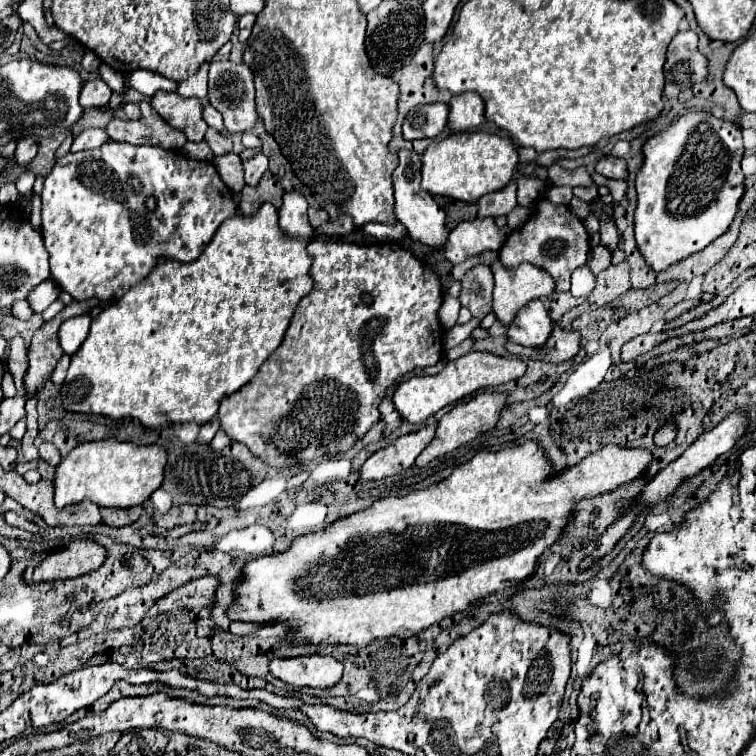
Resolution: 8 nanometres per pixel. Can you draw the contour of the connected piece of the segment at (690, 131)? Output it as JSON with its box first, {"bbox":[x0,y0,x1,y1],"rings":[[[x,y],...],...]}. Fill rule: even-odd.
{"bbox":[634,112,744,270],"rings":[[[686,112],[664,132],[644,142],[644,162],[636,174],[638,204],[634,212],[634,234],[638,250],[642,252],[650,268],[666,270],[670,262],[684,260],[704,250],[728,230],[738,210],[738,202],[744,194],[744,174],[740,170],[742,152],[744,146],[740,128],[732,122],[718,120],[706,112]]]}

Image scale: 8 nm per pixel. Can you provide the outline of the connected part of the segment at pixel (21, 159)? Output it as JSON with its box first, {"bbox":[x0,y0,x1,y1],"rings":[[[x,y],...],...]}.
{"bbox":[14,138,38,166],"rings":[[[20,138],[18,140],[18,148],[14,152],[14,160],[20,166],[28,166],[32,162],[32,158],[36,156],[36,152],[38,152],[38,144],[36,142],[32,142],[30,138]]]}

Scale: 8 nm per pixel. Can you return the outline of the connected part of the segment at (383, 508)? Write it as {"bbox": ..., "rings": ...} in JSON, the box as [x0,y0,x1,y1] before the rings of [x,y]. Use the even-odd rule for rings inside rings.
{"bbox":[226,442,652,646],"rings":[[[526,442],[522,446],[514,446],[502,452],[480,452],[476,454],[470,462],[466,462],[464,466],[456,468],[446,480],[426,488],[426,490],[418,490],[412,492],[408,496],[402,498],[382,498],[378,502],[374,502],[370,508],[360,510],[352,516],[340,518],[334,524],[328,526],[328,530],[320,530],[320,532],[310,532],[306,536],[300,536],[294,540],[294,544],[282,552],[282,554],[272,554],[272,556],[262,556],[256,560],[250,560],[244,570],[242,570],[242,584],[238,588],[238,600],[226,610],[230,620],[242,620],[242,622],[286,622],[292,628],[296,628],[294,634],[294,642],[312,642],[312,644],[354,644],[354,646],[366,646],[368,642],[372,642],[374,638],[386,638],[386,636],[400,636],[400,638],[410,638],[416,636],[418,632],[422,632],[424,628],[440,622],[446,616],[452,616],[460,610],[466,610],[474,600],[488,596],[496,590],[504,590],[508,586],[514,586],[522,580],[526,580],[528,576],[532,576],[532,572],[536,570],[538,560],[542,558],[542,554],[558,540],[568,516],[576,510],[574,502],[580,498],[592,498],[596,494],[608,492],[618,488],[620,484],[634,480],[636,476],[640,476],[646,466],[652,462],[652,452],[650,450],[642,450],[642,448],[618,448],[618,446],[604,446],[602,450],[598,450],[596,454],[586,456],[578,466],[566,470],[562,476],[558,478],[548,478],[550,472],[550,464],[544,456],[544,452],[538,448],[536,442]]]}

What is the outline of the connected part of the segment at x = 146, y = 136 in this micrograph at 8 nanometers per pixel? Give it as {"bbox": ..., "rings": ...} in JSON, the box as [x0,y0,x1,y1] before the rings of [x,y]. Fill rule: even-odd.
{"bbox":[106,101,186,150],"rings":[[[145,101],[139,103],[140,118],[138,120],[111,118],[106,126],[106,132],[110,134],[112,140],[178,150],[186,142],[186,136],[180,130],[168,126],[150,105]]]}

